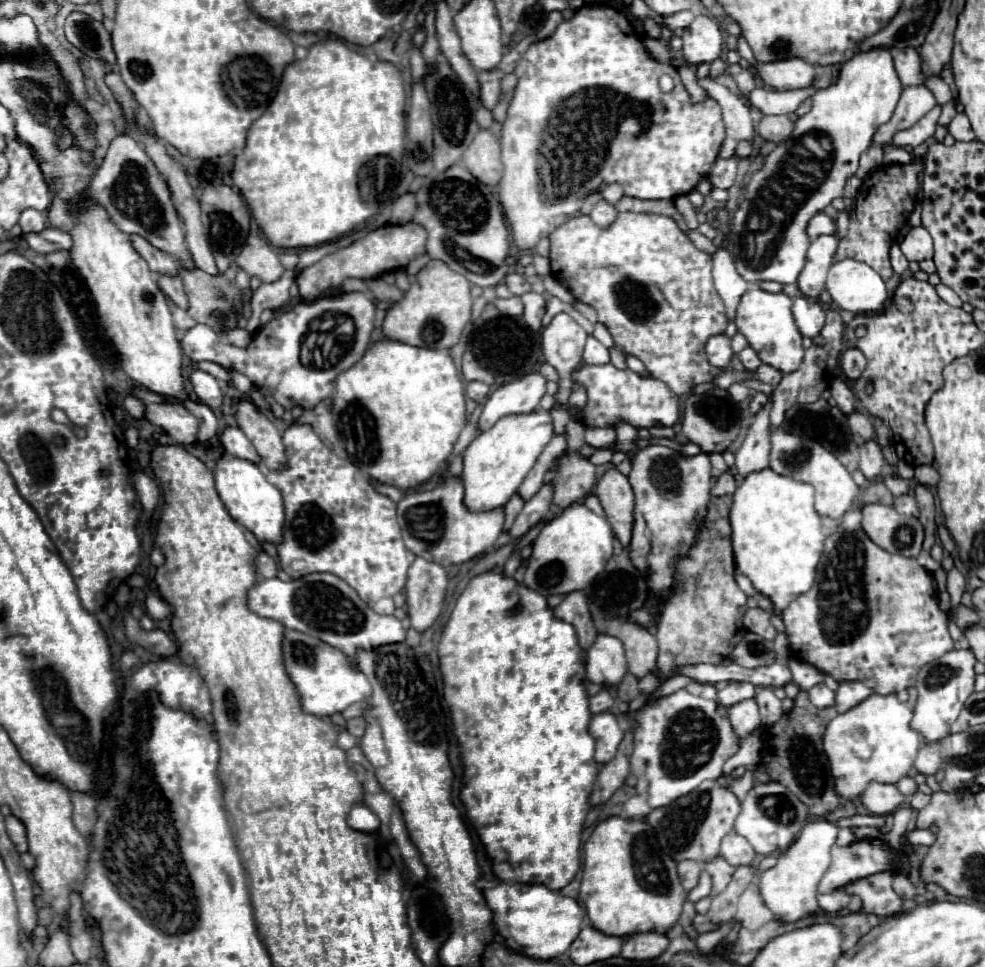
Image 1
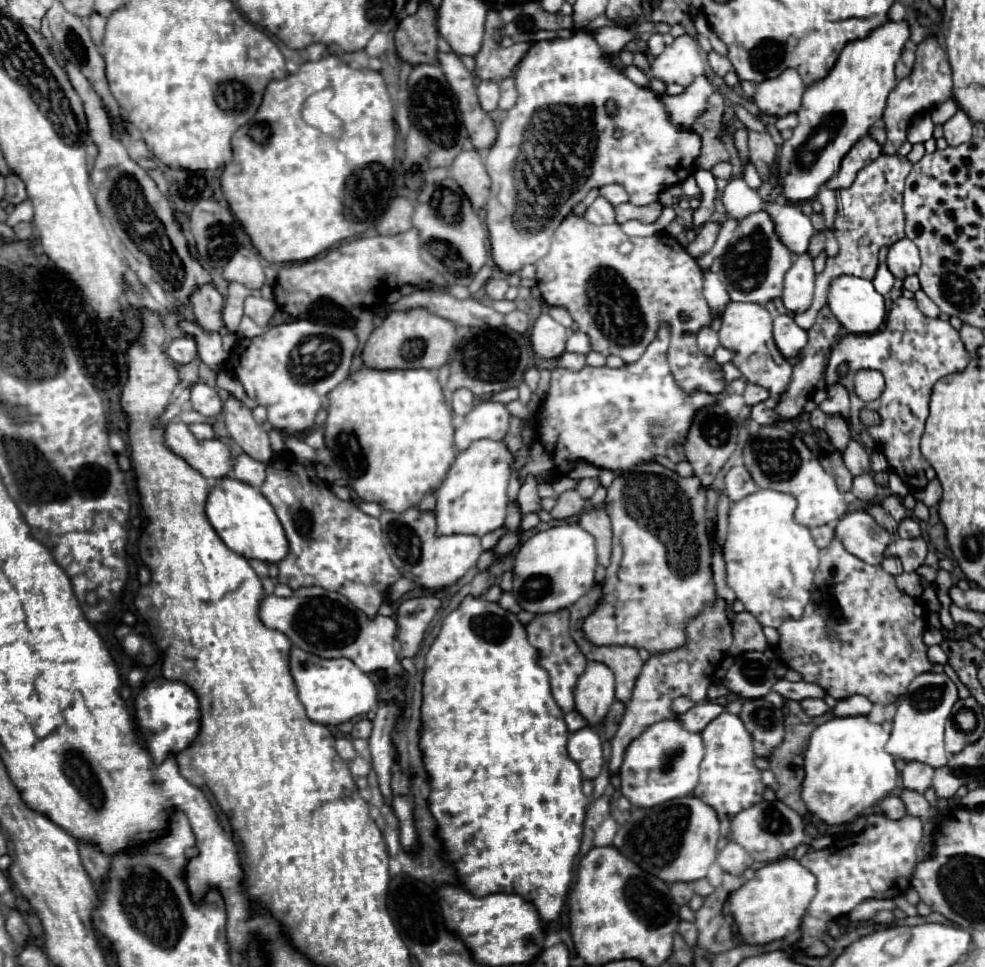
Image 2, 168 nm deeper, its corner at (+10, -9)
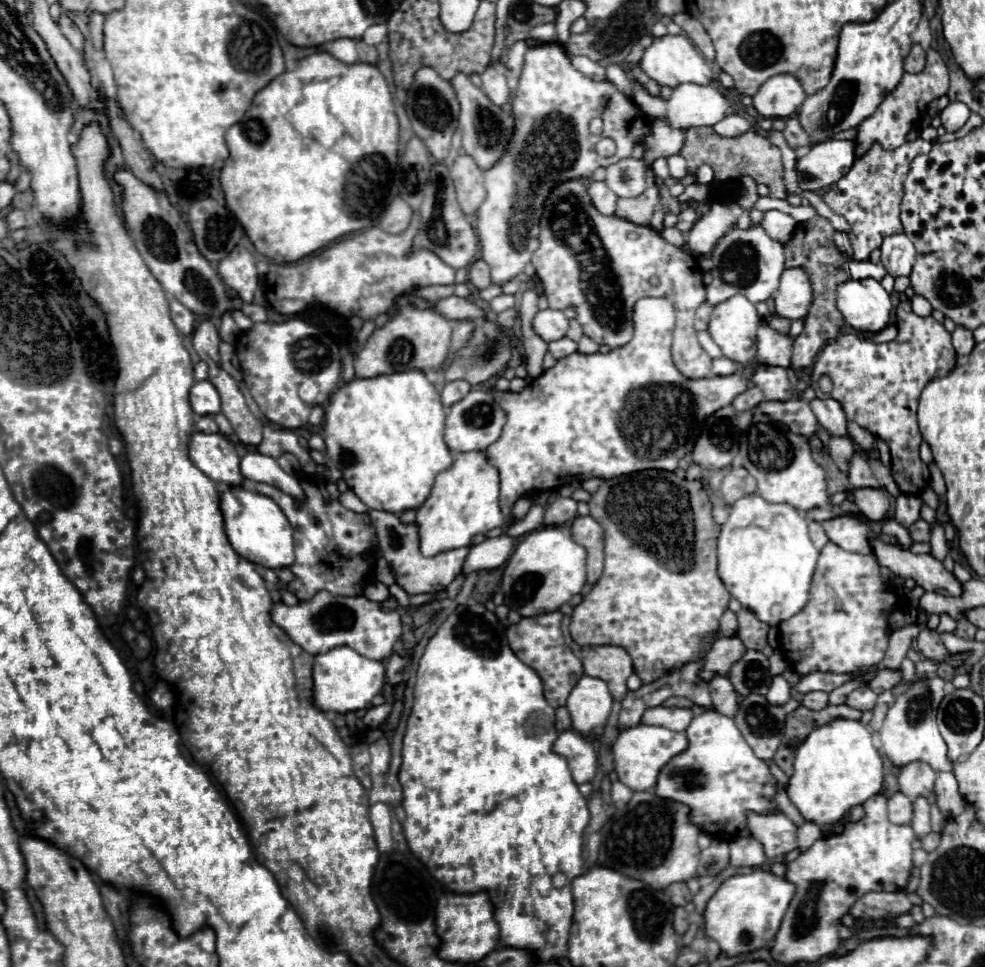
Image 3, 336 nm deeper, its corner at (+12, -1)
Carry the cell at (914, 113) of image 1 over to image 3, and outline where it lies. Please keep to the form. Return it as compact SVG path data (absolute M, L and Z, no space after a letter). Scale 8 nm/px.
M822 141L808 149L796 163L798 185L804 191L828 189L840 181L854 165L852 141Z

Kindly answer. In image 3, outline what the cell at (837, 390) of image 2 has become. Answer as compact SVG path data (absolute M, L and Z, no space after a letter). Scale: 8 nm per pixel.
M814 399L814 401L810 401L810 407L812 407L818 423L828 431L830 437L846 437L846 415L838 401Z

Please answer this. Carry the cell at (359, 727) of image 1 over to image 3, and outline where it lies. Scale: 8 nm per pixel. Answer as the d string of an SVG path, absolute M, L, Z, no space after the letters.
M382 703L382 705L378 705L378 707L370 707L370 709L366 711L362 723L364 723L366 727L370 727L370 729L376 729L376 727L380 727L380 725L390 717L390 713L392 713L392 703Z

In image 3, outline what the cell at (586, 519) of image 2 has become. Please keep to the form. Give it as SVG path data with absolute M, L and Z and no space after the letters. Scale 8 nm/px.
M576 517L570 525L572 539L578 545L584 545L586 557L586 583L594 585L602 575L604 563L604 531L592 517Z

